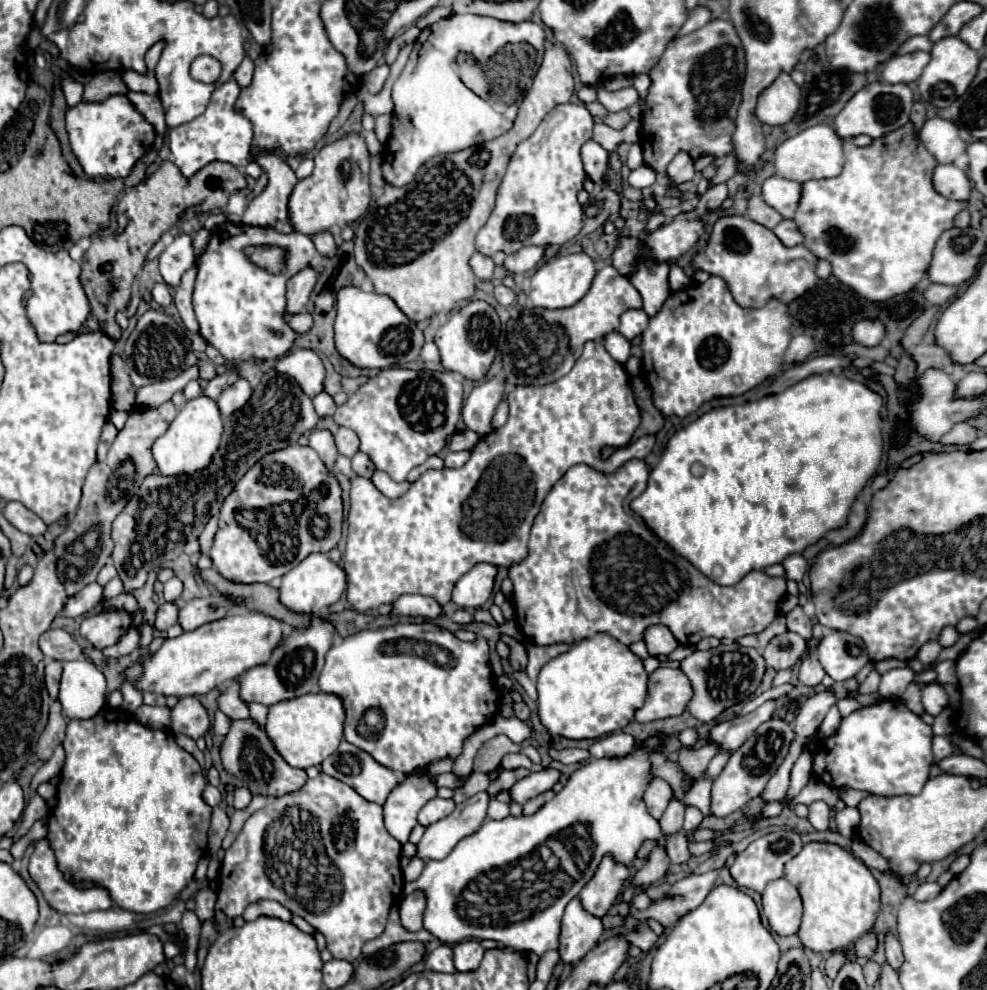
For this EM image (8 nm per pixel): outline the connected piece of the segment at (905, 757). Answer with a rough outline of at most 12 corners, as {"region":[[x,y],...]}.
{"region":[[900,699],[842,719],[814,775],[872,795],[918,795],[932,727]]}

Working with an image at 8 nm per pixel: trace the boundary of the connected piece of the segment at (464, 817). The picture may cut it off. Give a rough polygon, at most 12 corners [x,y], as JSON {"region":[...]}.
{"region":[[476,793],[426,827],[416,857],[444,859],[482,825],[490,795]]}

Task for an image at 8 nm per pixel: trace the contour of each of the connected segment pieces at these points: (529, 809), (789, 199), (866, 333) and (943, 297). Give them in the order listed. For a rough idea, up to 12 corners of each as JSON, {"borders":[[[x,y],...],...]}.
{"borders":[[[546,791],[524,803],[524,815],[536,813],[554,791]],[[772,175],[762,185],[764,201],[792,219],[802,185]],[[864,319],[854,325],[854,341],[880,345],[886,335],[882,321]],[[930,285],[924,297],[932,305],[944,305],[958,287]]]}

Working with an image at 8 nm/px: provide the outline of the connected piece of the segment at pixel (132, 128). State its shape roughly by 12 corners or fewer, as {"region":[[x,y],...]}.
{"region":[[126,95],[66,109],[88,177],[126,177],[154,125]]}

